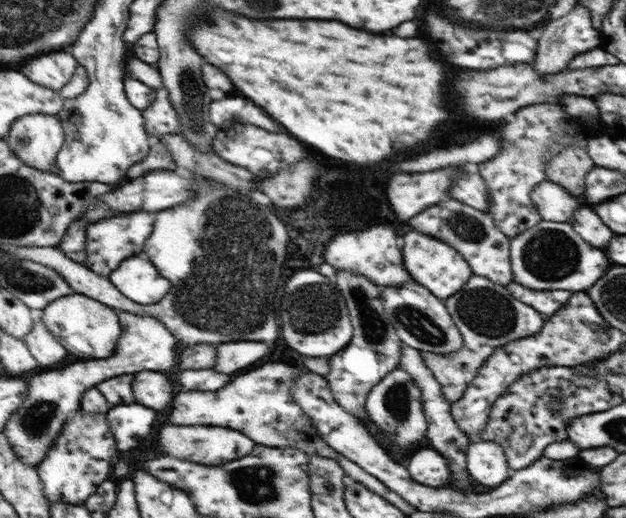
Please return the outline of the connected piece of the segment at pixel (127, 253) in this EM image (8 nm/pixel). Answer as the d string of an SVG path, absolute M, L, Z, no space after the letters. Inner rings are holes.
M144 210L138 212L116 212L114 216L90 224L88 229L88 259L85 266L100 276L110 276L117 267L129 257L144 254L145 244L153 233L156 223L154 213Z

